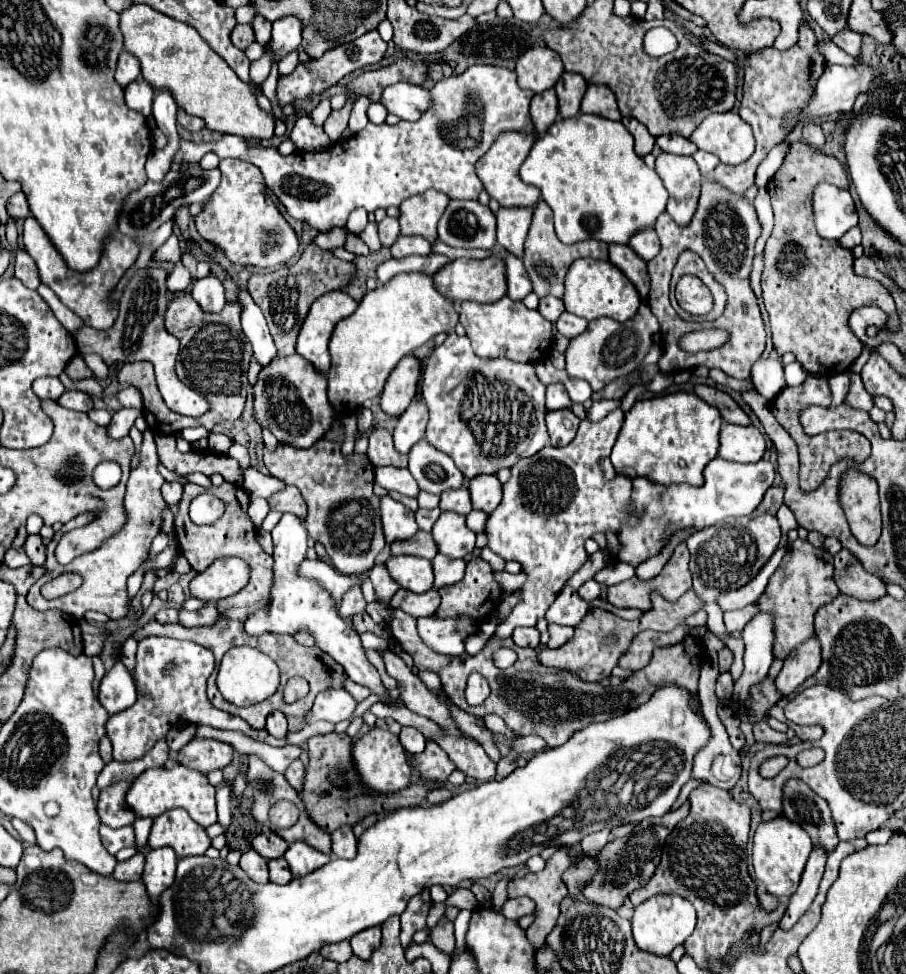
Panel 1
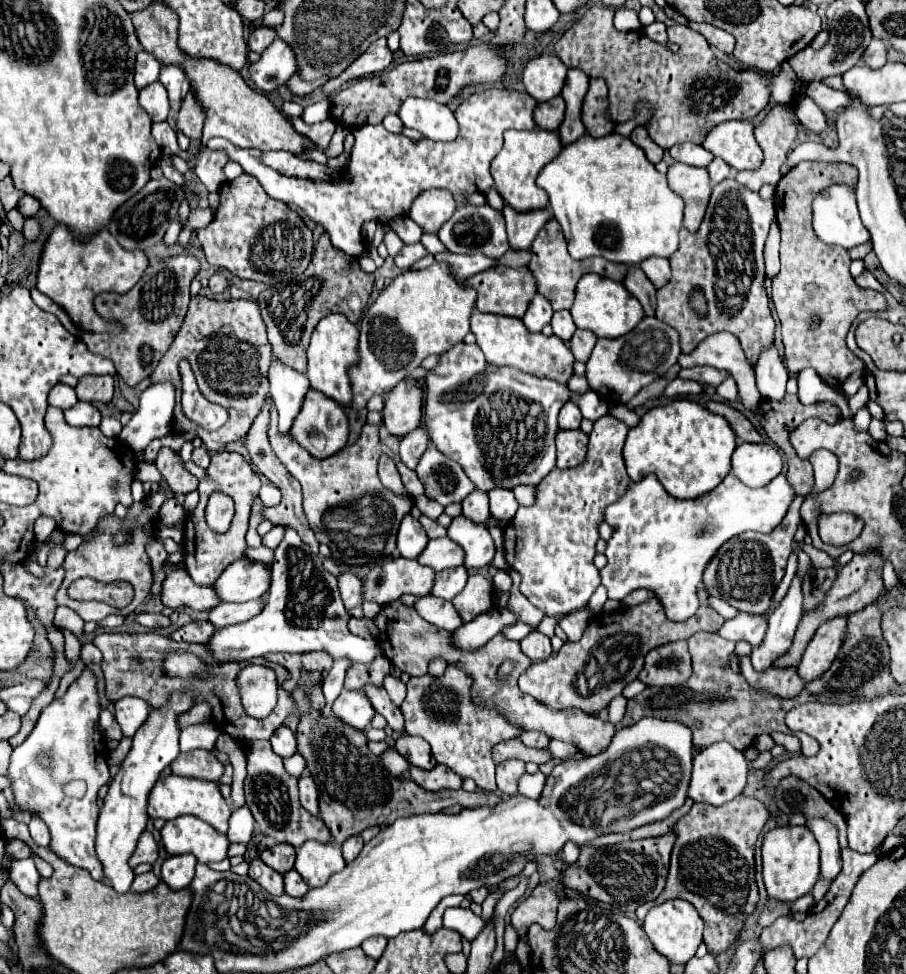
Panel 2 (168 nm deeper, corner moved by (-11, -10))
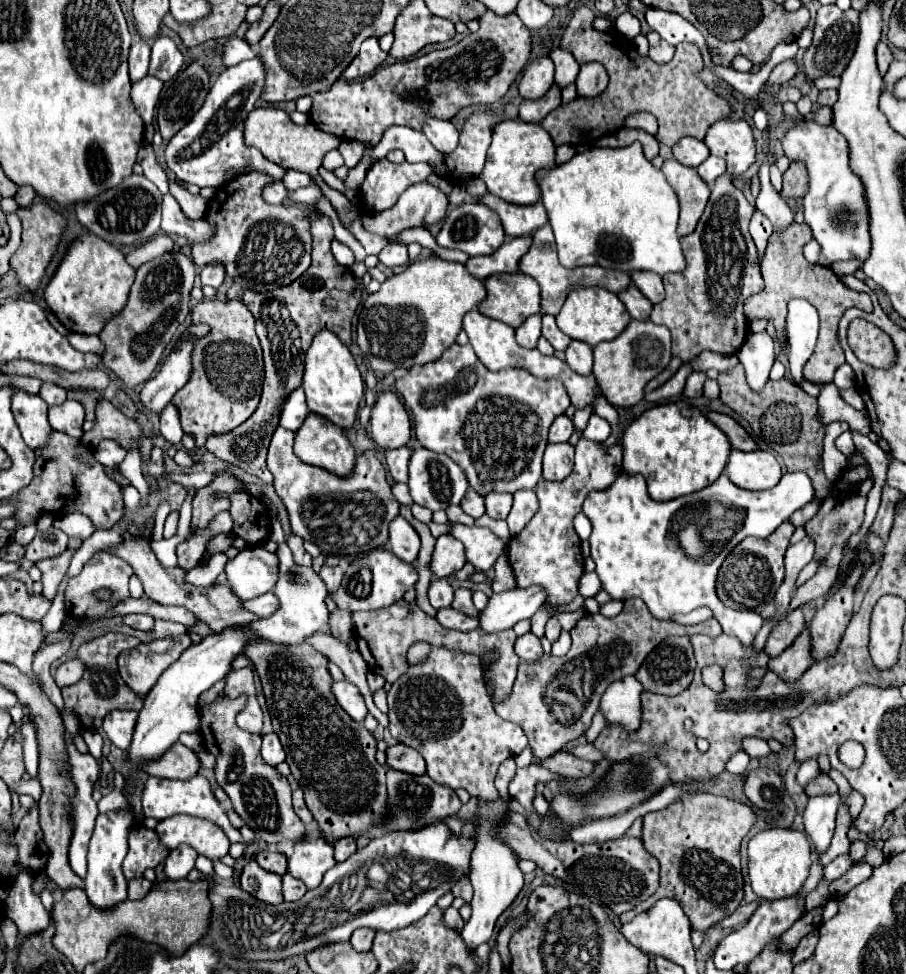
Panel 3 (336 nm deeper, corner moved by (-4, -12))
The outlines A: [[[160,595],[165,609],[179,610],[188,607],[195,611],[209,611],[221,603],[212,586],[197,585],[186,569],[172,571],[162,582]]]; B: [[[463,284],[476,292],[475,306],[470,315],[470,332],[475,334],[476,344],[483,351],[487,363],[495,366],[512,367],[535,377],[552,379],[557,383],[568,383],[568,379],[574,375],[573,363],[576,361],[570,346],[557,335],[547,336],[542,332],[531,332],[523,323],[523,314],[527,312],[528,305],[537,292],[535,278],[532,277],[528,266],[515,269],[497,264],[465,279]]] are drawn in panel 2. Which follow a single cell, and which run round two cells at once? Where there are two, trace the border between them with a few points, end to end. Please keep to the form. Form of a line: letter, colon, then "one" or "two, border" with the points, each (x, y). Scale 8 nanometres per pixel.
A: one
B: two, border (474, 308), (485, 312), (508, 314), (521, 318)

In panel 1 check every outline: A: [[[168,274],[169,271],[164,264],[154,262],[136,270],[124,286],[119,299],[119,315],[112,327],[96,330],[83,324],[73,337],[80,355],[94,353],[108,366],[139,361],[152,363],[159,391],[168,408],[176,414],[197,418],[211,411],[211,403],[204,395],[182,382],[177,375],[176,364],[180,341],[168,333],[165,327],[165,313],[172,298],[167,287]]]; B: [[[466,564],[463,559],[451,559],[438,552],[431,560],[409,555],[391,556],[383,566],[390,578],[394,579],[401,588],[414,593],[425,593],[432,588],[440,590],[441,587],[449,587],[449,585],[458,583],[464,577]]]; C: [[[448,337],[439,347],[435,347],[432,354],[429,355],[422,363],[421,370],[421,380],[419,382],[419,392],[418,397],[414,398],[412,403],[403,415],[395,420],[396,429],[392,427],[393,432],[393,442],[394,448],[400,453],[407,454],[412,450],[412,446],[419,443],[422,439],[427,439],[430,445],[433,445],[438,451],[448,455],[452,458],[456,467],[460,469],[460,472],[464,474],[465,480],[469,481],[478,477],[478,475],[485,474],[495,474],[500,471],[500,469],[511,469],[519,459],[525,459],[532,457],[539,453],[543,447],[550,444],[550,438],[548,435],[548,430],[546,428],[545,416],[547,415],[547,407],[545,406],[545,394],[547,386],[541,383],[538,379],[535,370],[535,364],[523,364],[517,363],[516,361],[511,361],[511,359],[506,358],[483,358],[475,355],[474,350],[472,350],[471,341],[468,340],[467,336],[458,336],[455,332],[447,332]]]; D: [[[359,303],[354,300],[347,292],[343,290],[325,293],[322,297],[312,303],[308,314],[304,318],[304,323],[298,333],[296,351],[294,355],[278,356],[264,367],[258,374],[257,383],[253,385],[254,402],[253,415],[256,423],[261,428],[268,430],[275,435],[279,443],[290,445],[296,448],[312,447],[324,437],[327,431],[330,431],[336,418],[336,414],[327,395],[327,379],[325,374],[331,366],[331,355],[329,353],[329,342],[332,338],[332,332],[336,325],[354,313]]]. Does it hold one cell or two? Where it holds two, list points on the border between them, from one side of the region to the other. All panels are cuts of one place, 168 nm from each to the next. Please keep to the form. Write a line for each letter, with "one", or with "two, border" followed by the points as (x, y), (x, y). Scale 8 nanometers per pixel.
A: one
B: two, border (431, 560), (433, 574), (433, 587)
C: two, border (419, 395), (428, 412), (428, 419), (424, 428), (425, 437)
D: two, border (295, 354), (303, 356), (317, 370), (324, 374)

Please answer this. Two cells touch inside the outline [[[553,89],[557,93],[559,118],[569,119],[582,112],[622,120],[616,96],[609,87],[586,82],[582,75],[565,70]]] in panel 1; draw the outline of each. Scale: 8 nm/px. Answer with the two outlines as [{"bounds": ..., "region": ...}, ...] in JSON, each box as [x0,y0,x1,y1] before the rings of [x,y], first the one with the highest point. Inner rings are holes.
[{"bounds":[553,70,589,119],"region":[[[566,70],[562,73],[553,88],[558,98],[559,118],[569,119],[580,112],[582,98],[589,84],[582,75]]]},{"bounds":[580,83,622,122],"region":[[[590,83],[582,98],[580,112],[594,114],[605,119],[621,122],[622,114],[618,110],[616,96],[609,87]]]}]

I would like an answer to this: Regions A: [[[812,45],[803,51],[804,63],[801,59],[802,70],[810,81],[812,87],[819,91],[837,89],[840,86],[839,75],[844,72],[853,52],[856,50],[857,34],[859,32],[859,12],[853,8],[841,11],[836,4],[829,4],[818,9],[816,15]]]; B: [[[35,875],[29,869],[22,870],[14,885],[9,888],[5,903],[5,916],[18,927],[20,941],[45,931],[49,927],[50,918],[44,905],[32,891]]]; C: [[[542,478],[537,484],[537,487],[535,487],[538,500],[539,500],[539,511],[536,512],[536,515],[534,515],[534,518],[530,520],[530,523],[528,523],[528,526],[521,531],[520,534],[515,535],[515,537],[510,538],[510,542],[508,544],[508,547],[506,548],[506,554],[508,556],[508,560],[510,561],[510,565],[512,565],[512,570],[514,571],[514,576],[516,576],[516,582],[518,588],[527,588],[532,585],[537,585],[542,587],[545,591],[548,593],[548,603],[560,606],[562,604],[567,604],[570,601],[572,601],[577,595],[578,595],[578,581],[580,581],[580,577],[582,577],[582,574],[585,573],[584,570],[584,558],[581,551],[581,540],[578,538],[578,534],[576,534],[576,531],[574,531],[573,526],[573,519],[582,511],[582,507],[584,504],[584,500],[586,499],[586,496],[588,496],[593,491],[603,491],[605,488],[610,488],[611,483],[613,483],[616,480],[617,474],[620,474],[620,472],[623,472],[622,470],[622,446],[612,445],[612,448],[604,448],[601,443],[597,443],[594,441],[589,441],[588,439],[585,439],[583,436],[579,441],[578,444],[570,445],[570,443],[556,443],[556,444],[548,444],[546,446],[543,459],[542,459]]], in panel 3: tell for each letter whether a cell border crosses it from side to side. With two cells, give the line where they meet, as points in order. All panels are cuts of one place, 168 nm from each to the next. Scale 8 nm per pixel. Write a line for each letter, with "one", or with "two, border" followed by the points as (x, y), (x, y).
A: two, border (838, 76), (823, 75), (811, 80)
B: one
C: two, border (575, 447), (573, 466), (564, 478), (560, 481), (549, 481), (542, 478)

